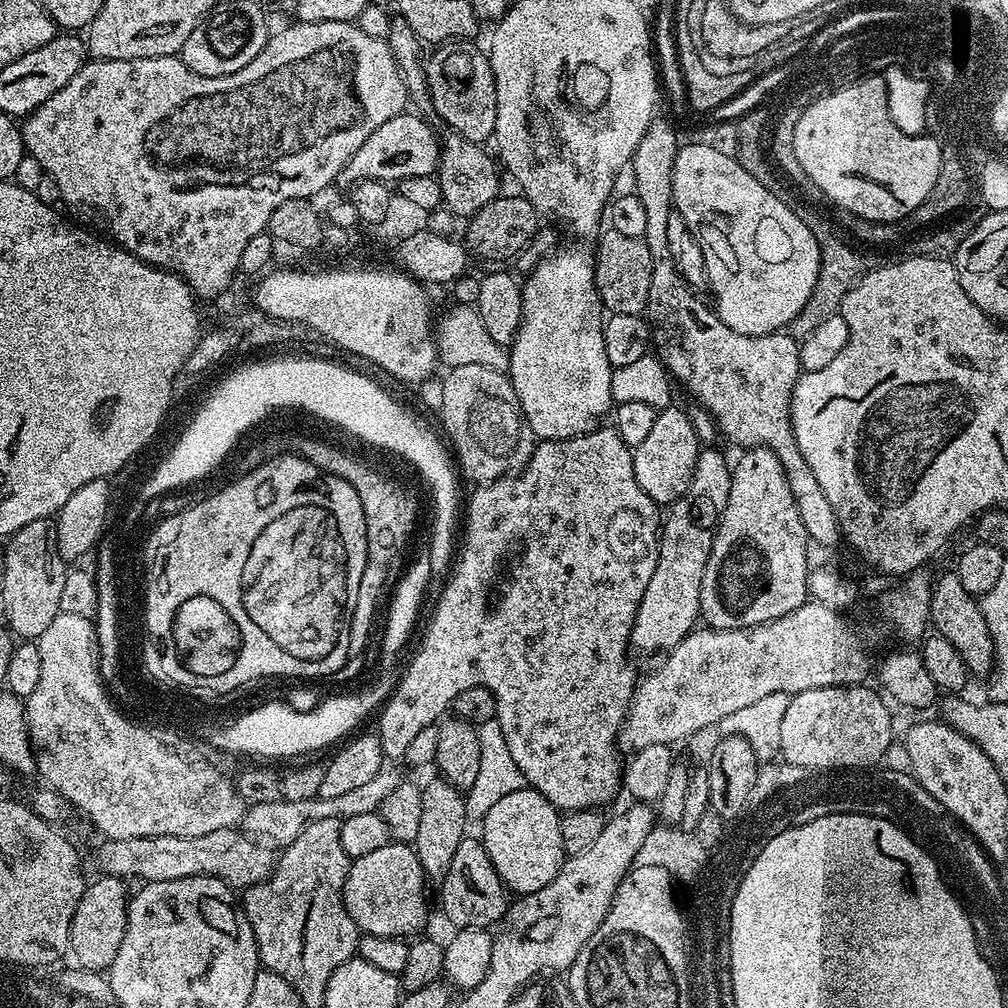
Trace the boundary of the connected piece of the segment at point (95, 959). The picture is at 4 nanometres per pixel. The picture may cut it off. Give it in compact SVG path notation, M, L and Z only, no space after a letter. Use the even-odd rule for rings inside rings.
M97 875L97 880L87 885L78 898L78 906L74 910L74 918L70 922L70 938L68 946L70 956L79 967L91 972L104 972L114 962L114 954L118 954L118 946L122 946L122 934L126 932L128 917L128 901L130 888L118 876Z

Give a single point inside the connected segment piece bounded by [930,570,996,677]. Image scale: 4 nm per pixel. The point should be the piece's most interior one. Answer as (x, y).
(957, 616)

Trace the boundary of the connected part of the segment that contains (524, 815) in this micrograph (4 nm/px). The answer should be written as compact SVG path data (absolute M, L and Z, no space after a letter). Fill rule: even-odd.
M523 786L499 799L482 819L482 843L505 889L516 894L542 890L565 862L560 829L561 813L534 789Z

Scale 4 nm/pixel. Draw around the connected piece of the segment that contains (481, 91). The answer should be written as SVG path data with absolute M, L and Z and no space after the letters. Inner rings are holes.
M471 39L450 40L446 44L439 45L436 52L426 60L428 73L428 98L431 107L436 107L436 112L448 123L447 127L456 132L462 138L470 138L470 142L484 144L491 141L496 134L496 115L500 109L498 94L494 86L494 74L492 62L487 51L484 52L478 45L472 44Z

